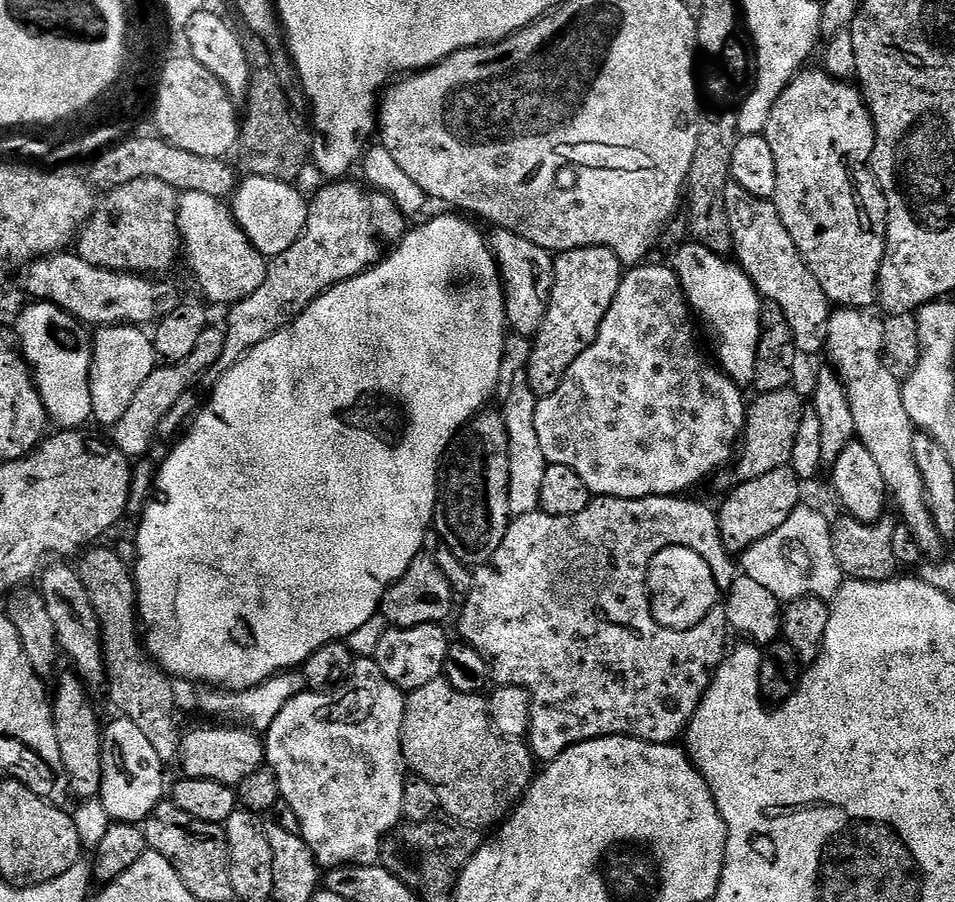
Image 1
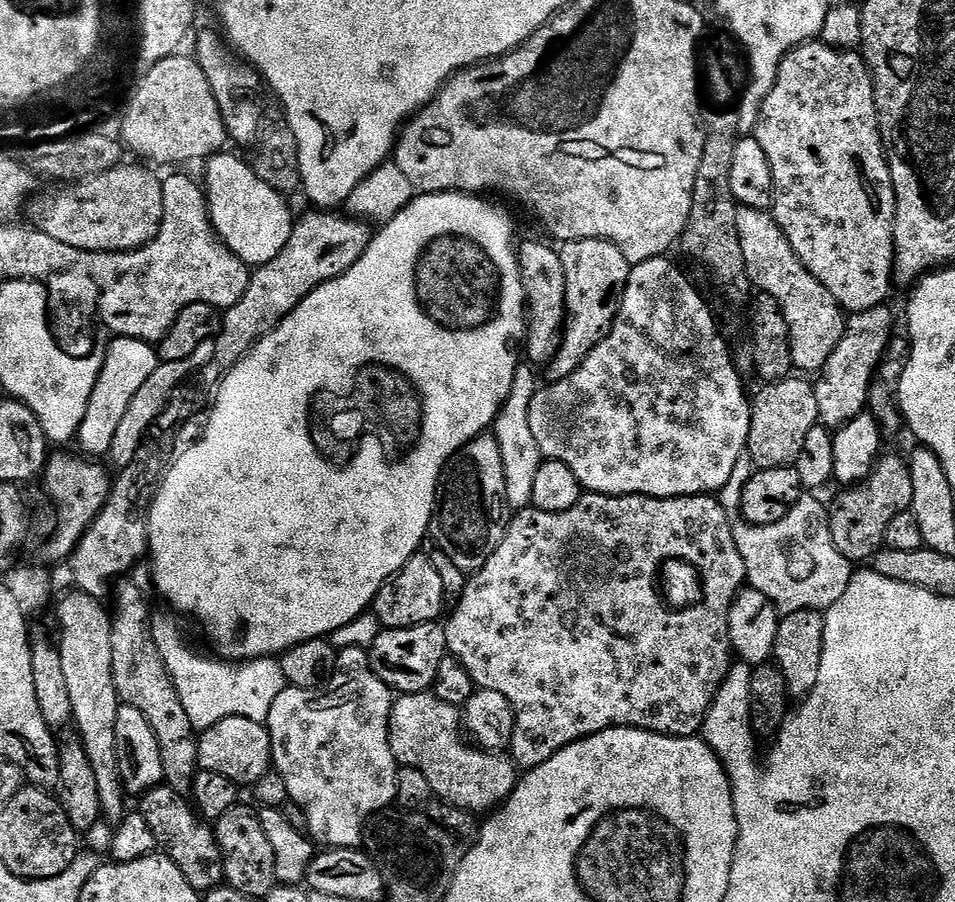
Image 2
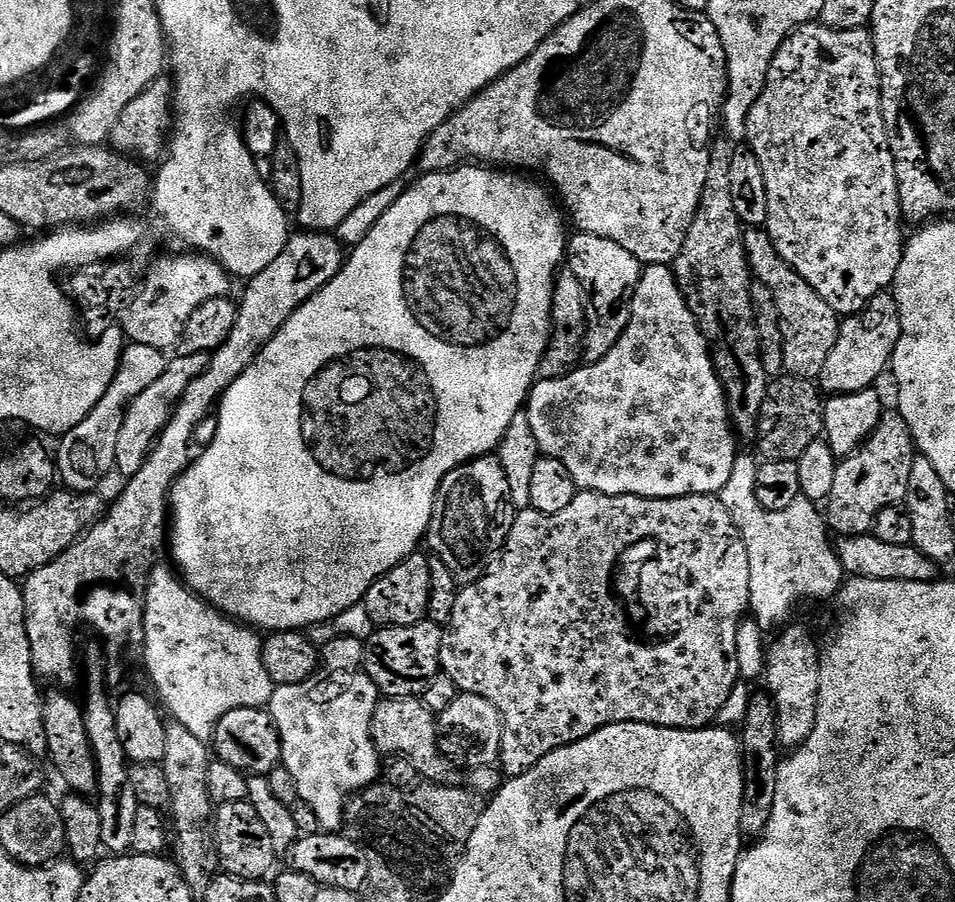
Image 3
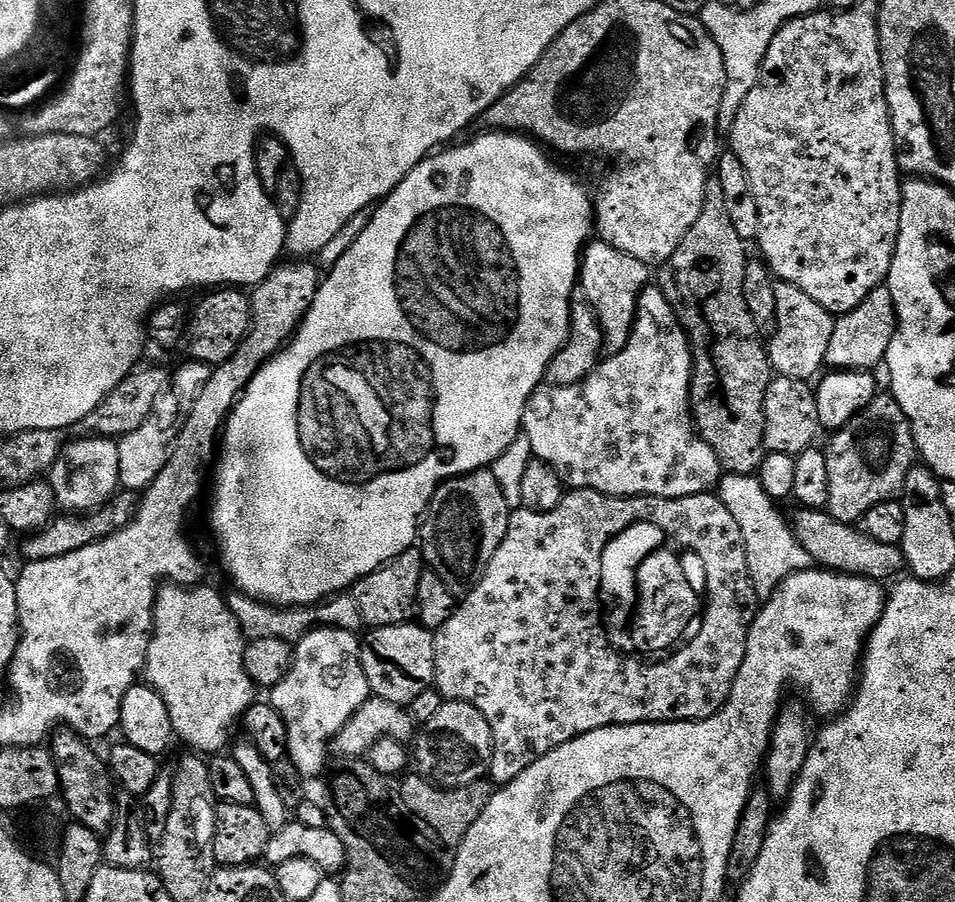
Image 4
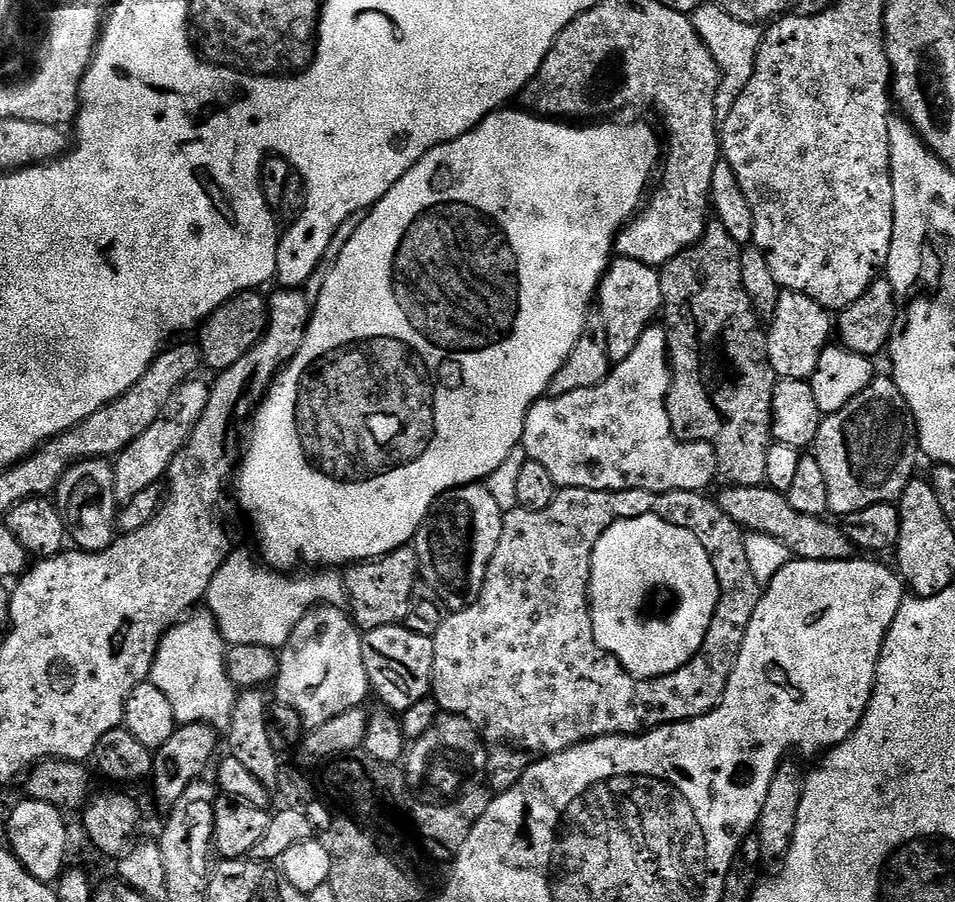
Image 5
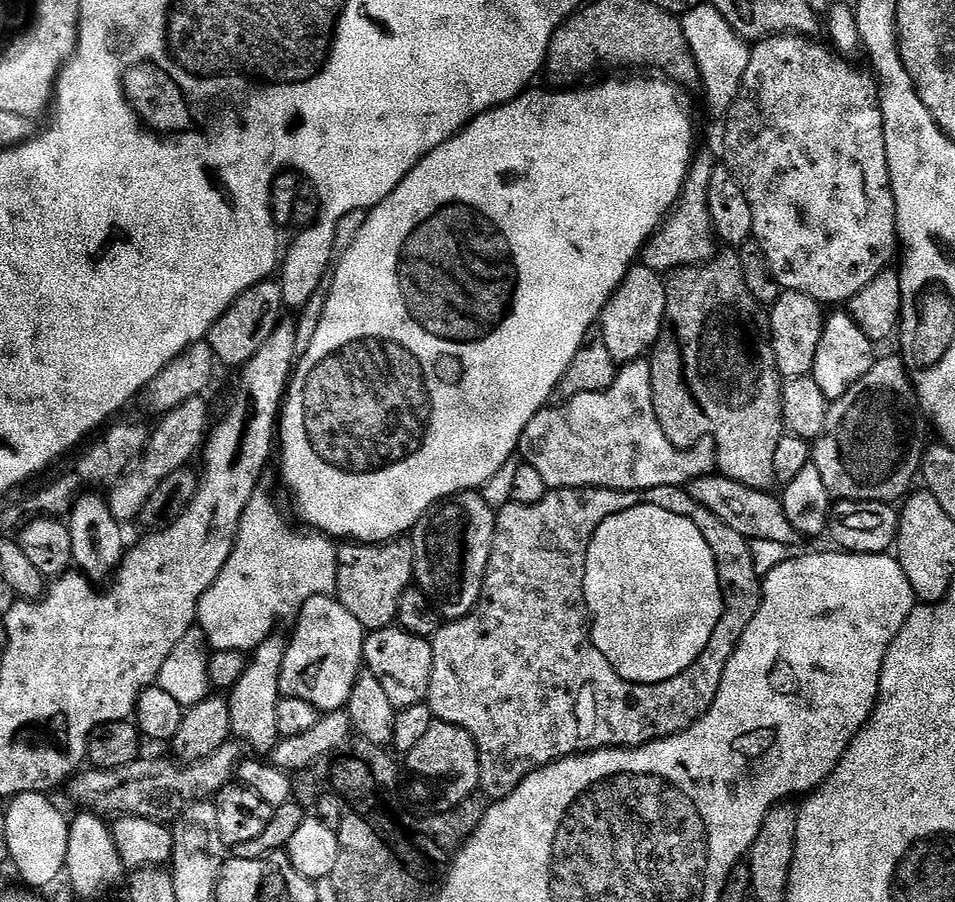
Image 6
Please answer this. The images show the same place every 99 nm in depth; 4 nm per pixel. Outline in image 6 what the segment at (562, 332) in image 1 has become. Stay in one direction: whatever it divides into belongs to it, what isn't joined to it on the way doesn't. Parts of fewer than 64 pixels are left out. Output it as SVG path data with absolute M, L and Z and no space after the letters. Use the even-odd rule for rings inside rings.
M634 266L600 312L598 336L604 341L606 350L610 350L610 358L614 358L617 366L645 359L660 341L660 334L666 327L667 289L665 277L661 273Z

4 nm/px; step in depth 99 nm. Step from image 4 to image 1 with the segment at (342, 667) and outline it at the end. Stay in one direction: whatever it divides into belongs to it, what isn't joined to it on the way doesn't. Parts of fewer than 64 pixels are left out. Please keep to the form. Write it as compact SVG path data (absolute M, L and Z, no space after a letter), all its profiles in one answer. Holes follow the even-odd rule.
M360 658L352 665L352 675L331 692L304 691L300 696L286 702L281 713L274 718L273 724L266 733L266 764L274 770L280 787L280 798L285 800L294 810L300 823L300 836L314 850L314 858L319 862L321 869L341 868L343 864L374 864L380 859L380 847L384 837L404 820L402 810L402 790L406 779L406 765L404 751L402 750L402 722L404 721L405 693L393 686L389 680L380 673L375 659Z

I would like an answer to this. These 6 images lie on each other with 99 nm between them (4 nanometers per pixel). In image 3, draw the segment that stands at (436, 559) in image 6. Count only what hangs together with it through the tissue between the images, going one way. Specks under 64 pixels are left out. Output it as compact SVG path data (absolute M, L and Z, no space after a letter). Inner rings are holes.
M499 455L476 456L442 478L436 491L426 544L432 547L431 555L446 562L461 585L474 584L480 579L481 565L503 548L513 519L510 482L506 482L506 470L502 470Z

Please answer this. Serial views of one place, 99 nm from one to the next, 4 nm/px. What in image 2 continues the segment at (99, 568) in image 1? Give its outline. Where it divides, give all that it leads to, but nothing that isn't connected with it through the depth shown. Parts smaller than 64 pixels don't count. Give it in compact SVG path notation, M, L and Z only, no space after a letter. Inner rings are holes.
M131 578L115 581L114 592L115 588L116 597L110 603L114 690L118 690L121 704L129 704L134 706L134 710L142 710L146 722L150 722L150 730L154 730L154 738L158 738L158 750L162 750L164 783L178 793L191 793L192 783L200 768L198 732L191 726L178 690L166 670L166 662L162 662L162 654L158 654L158 642L154 642L152 633L154 613L148 605L149 597L142 590L138 590L136 581Z

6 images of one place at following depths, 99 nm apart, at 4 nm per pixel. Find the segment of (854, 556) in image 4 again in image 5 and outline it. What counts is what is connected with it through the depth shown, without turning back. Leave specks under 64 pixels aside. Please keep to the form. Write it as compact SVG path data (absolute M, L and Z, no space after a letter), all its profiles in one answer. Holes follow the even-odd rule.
M724 486L718 495L720 509L745 533L768 535L786 546L797 560L851 560L854 549L850 538L846 538L843 527L831 524L828 518L801 514L790 506L787 495L767 486L747 488L746 486Z

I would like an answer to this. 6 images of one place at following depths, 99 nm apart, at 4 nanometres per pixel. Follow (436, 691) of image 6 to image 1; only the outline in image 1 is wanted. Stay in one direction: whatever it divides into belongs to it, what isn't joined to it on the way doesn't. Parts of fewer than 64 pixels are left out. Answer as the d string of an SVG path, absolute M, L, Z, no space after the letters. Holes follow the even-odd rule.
M681 494L679 496L643 496L642 498L622 498L621 496L596 496L590 502L590 506L586 510L582 510L582 514L574 514L573 516L555 516L554 514L546 514L539 510L531 512L530 514L522 514L515 517L509 523L506 530L506 538L502 538L502 546L498 546L498 550L492 555L491 561L486 564L479 565L473 571L472 574L472 589L470 594L463 597L462 604L464 609L460 612L460 636L459 639L463 643L474 646L474 650L478 650L478 654L482 654L482 658L486 658L488 663L488 670L491 679L495 681L497 685L503 686L509 684L510 686L518 686L519 688L525 688L528 695L532 698L532 722L528 726L528 734L526 737L526 743L532 750L532 755L537 761L547 762L550 760L556 760L564 753L568 748L572 748L576 744L581 744L587 740L596 740L600 736L633 736L639 740L645 740L651 744L671 744L687 729L688 724L694 718L694 714L698 710L698 706L702 702L704 692L708 689L712 682L712 676L720 668L720 663L723 662L726 655L726 647L724 648L724 640L720 637L720 628L713 622L705 622L695 625L692 629L687 629L685 632L679 632L674 629L666 629L660 625L652 616L652 605L649 603L649 593L647 588L647 570L650 566L651 559L664 547L670 547L676 545L678 547L689 547L690 550L697 551L709 563L710 568L713 571L714 578L717 580L717 585L722 590L727 590L732 583L735 582L738 575L738 564L734 559L733 553L729 552L728 548L722 542L722 534L720 533L720 517L715 511L712 512L703 504L700 500L687 500L687 495Z

